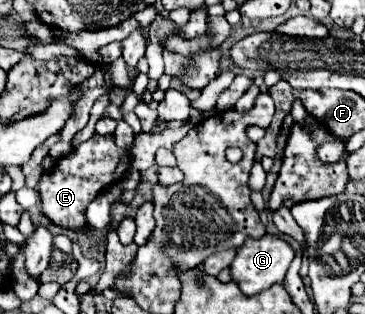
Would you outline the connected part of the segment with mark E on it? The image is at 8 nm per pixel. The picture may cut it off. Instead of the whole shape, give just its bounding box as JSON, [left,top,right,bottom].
[39,136,131,232]

